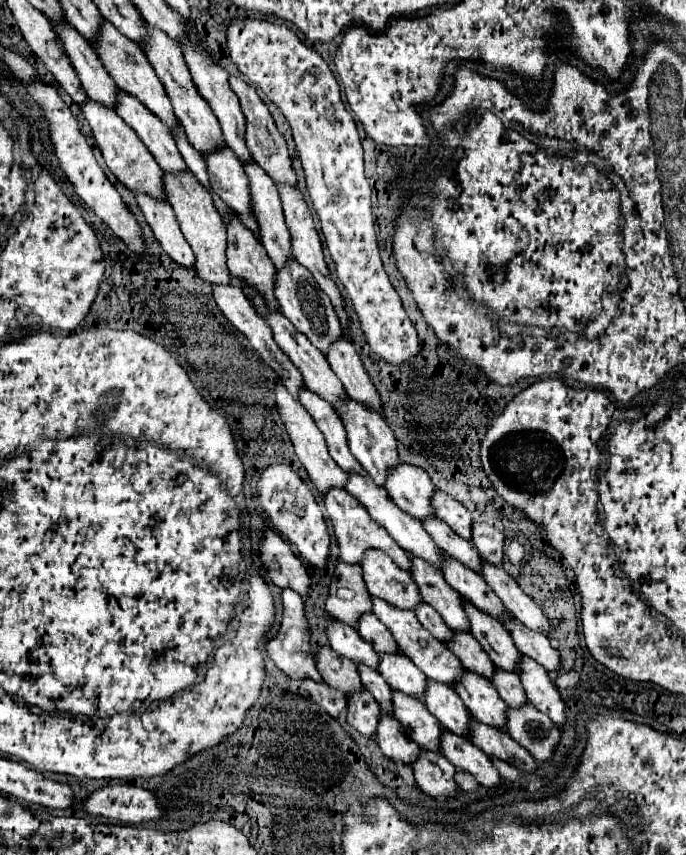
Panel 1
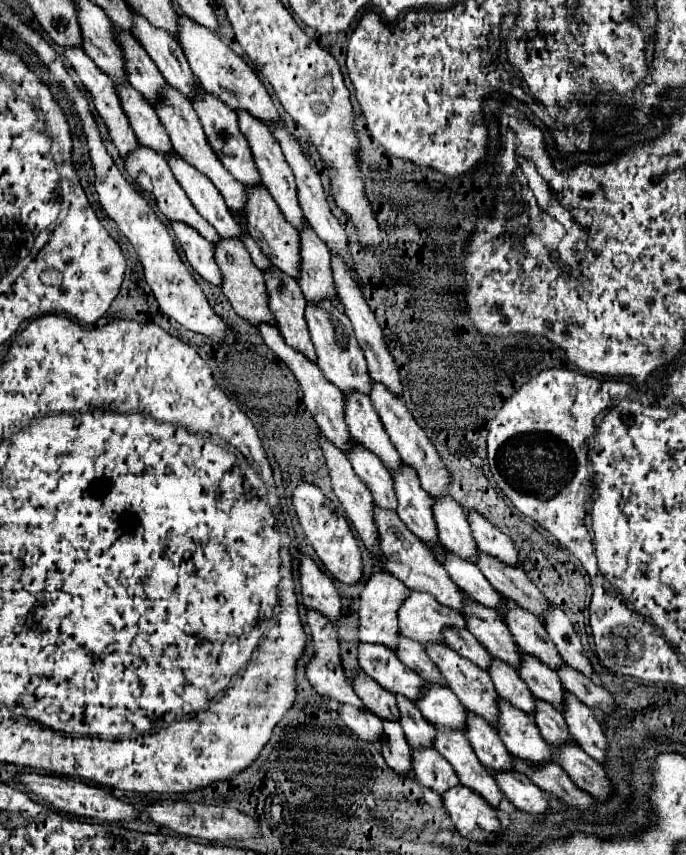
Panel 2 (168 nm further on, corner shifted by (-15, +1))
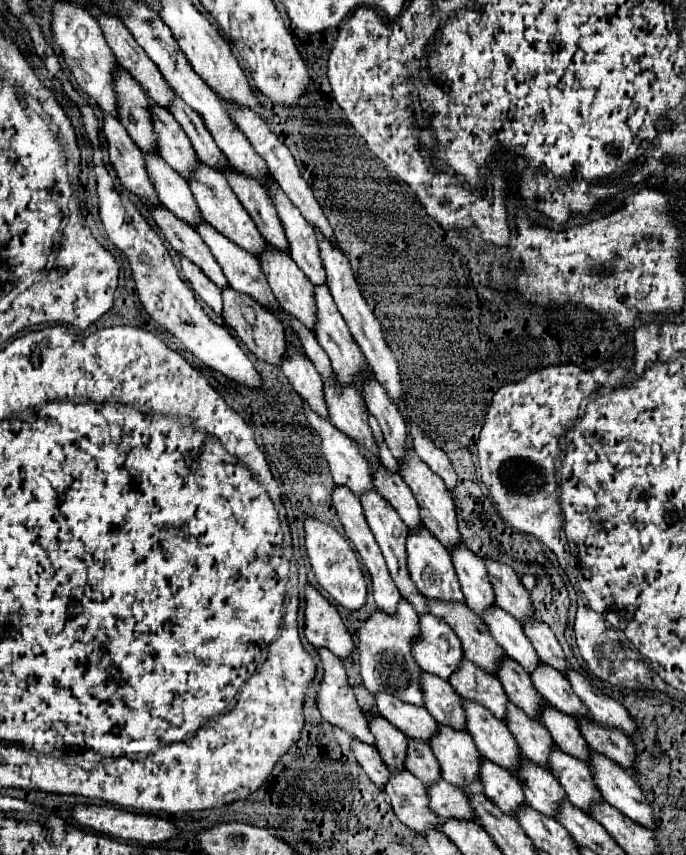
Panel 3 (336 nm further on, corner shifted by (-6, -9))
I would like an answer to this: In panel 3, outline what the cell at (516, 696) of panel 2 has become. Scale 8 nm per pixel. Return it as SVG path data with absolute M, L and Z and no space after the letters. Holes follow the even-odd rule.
M507 702L505 714L505 724L511 730L511 734L515 734L521 752L539 766L547 766L547 746L551 746L553 742L551 734L547 734L547 728L543 728L539 720L529 718L513 702Z

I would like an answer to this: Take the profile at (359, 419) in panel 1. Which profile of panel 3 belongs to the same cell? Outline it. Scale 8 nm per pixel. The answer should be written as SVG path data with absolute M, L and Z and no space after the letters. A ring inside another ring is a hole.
M423 524L409 530L407 534L407 568L411 580L415 582L415 586L423 596L443 598L443 600L463 600L461 586L455 576L455 568L451 566L451 558L447 558L445 546Z

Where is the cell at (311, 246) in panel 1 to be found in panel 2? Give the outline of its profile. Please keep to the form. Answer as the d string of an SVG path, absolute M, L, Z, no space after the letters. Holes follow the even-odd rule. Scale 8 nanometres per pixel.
M332 258L332 272L334 272L334 282L336 282L336 290L340 294L340 300L342 300L342 306L346 310L346 316L350 318L352 326L354 326L354 332L356 332L356 338L358 338L358 344L366 356L366 362L368 362L368 372L370 372L370 378L374 382L380 382L388 388L388 392L392 392L394 396L402 396L402 382L400 382L400 374L398 374L398 368L396 368L396 362L388 350L388 344L386 344L386 338L382 334L382 328L378 326L376 322L376 316L374 312L368 308L356 280L352 278L352 274L348 272L348 268L344 266L344 262L340 258Z

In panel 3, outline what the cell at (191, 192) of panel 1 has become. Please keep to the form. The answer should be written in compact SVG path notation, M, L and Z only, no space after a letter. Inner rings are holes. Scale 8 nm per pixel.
M223 288L223 320L227 326L235 330L235 334L245 342L245 346L261 360L279 366L279 358L285 350L285 330L283 324L267 310L263 308L255 298L247 298L247 294L241 294L233 288Z

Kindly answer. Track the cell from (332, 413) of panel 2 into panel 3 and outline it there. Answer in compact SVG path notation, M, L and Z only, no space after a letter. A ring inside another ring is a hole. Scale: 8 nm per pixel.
M305 400L303 410L309 426L321 436L323 454L329 462L335 484L349 486L357 496L371 490L371 468L357 450L357 446L351 442L351 438L347 438L347 434L335 428L327 418L315 414Z

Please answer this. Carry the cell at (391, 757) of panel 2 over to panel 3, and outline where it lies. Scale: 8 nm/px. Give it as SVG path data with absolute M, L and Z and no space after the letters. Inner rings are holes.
M409 770L391 772L385 784L385 792L397 818L415 832L425 834L427 828L437 826L437 816L431 814L427 806L425 784L419 782L419 778L413 776Z

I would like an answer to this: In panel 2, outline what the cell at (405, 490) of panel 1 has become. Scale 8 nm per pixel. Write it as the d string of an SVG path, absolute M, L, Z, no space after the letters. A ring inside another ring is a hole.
M452 496L434 500L434 518L438 524L440 542L448 550L456 552L456 556L464 560L472 560L472 564L478 564L480 550L476 548L476 540L472 536L472 530L462 506L456 504Z

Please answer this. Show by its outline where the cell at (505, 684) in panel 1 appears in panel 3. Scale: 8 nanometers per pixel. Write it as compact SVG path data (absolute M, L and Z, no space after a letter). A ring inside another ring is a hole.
M553 744L549 752L549 768L565 788L567 798L575 802L575 806L579 806L583 812L587 812L587 802L591 802L591 798L601 798L601 794L595 790L595 782L591 782L587 764L563 752L557 744Z

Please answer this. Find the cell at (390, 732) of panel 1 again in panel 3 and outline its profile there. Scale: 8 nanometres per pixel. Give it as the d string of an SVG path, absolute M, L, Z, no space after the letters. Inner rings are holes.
M443 778L427 786L427 796L429 796L429 808L437 814L439 822L445 822L447 818L463 818L463 820L475 818L465 792L445 782Z

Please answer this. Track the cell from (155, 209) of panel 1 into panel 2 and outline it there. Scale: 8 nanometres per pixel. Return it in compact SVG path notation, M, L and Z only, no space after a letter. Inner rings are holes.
M172 222L172 230L174 230L174 234L176 234L178 242L180 242L180 248L184 250L186 260L194 268L194 272L198 272L206 282L210 282L214 286L220 286L222 284L222 272L220 272L218 264L214 262L212 244L208 240L204 240L188 224Z

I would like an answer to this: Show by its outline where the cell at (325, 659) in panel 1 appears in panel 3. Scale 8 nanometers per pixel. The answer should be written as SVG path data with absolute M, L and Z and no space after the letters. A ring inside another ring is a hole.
M369 716L369 730L375 736L375 746L383 756L383 762L391 768L403 768L403 758L407 750L407 738L401 730L397 730L387 718Z

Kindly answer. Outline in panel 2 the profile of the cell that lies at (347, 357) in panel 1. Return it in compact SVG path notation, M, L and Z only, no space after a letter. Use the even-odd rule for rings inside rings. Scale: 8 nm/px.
M376 382L372 384L370 400L372 400L372 404L374 404L374 408L376 408L376 412L378 412L380 420L382 420L382 424L384 424L384 428L386 428L390 440L392 440L392 444L394 444L396 450L400 452L400 458L402 458L406 464L410 464L410 468L416 470L418 480L420 480L420 486L422 486L432 498L446 496L446 494L448 494L450 480L452 480L452 478L450 478L450 472L448 472L444 460L440 458L440 454L436 452L434 444L430 442L430 438L428 438L428 436L424 434L424 430L416 424L414 416L408 412L404 400L392 396L382 384L376 384Z

